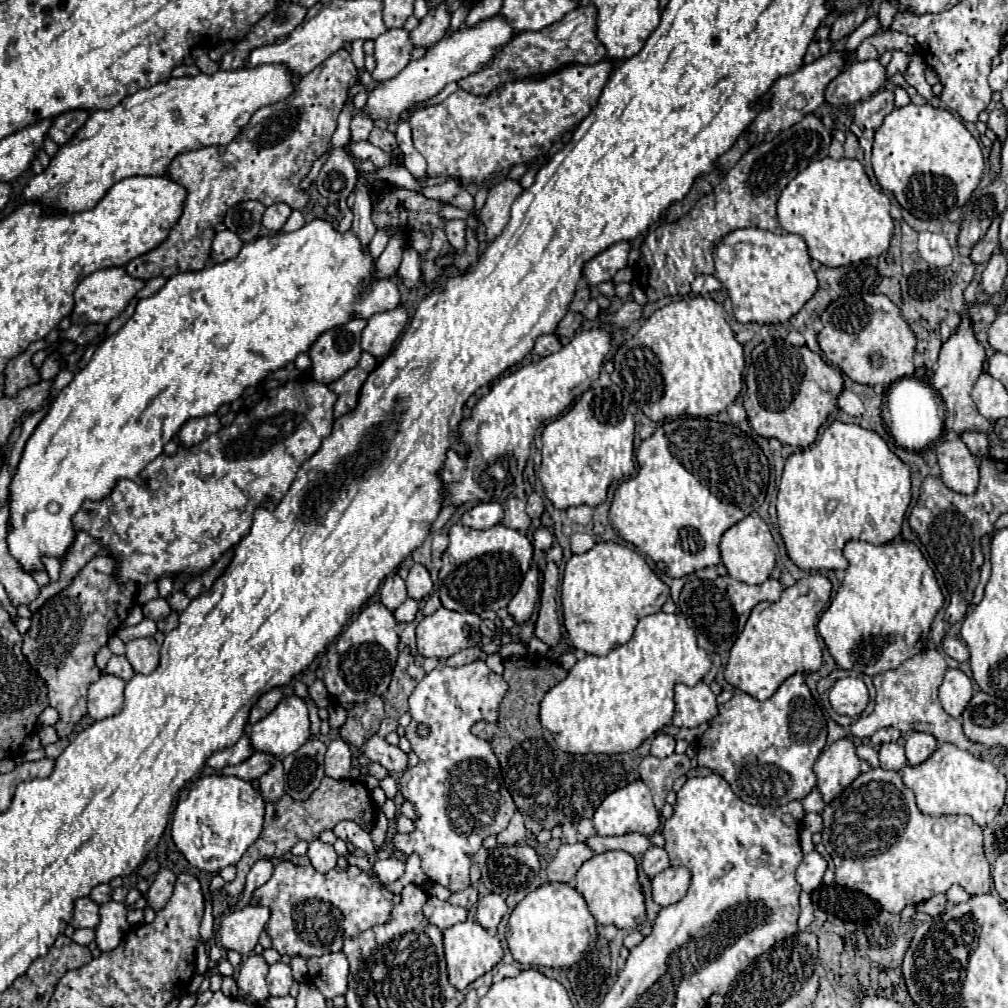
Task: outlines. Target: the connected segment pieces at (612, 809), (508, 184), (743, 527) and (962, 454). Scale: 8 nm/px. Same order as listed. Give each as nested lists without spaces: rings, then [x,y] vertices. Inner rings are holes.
[[[634,781],[620,791],[614,791],[604,799],[604,803],[594,813],[594,827],[598,835],[626,835],[626,833],[640,833],[652,835],[660,827],[660,813],[652,803],[652,793],[642,781]]]
[[[504,179],[490,189],[486,205],[482,207],[478,217],[486,225],[486,241],[492,241],[506,227],[510,219],[510,205],[520,195],[520,191],[522,185],[514,179]]]
[[[750,513],[722,535],[720,553],[722,553],[722,563],[726,565],[730,577],[744,581],[748,585],[762,585],[770,577],[776,565],[776,543],[770,535],[766,521],[758,513]]]
[[[960,437],[940,441],[938,465],[942,471],[942,481],[958,493],[974,493],[978,487],[978,463],[976,457],[968,451]]]

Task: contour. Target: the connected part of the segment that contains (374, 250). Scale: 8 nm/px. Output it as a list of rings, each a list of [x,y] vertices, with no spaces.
[[[378,229],[376,235],[374,235],[374,239],[372,239],[372,243],[370,243],[370,253],[372,253],[374,259],[384,251],[386,243],[388,243],[388,233],[384,229]]]

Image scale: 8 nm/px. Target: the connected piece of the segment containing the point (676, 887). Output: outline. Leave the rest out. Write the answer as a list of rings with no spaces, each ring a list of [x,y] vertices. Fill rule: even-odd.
[[[668,867],[652,879],[652,899],[660,907],[678,903],[690,887],[690,873],[684,867]]]

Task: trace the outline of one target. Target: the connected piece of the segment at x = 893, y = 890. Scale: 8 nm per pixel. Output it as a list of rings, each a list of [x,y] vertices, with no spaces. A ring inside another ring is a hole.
[[[894,771],[860,773],[854,783],[822,811],[822,843],[836,865],[836,883],[862,891],[878,901],[884,911],[902,913],[908,905],[918,905],[936,893],[946,893],[950,885],[962,885],[970,895],[990,891],[990,867],[982,851],[982,829],[966,815],[924,815],[914,801],[912,791]]]

